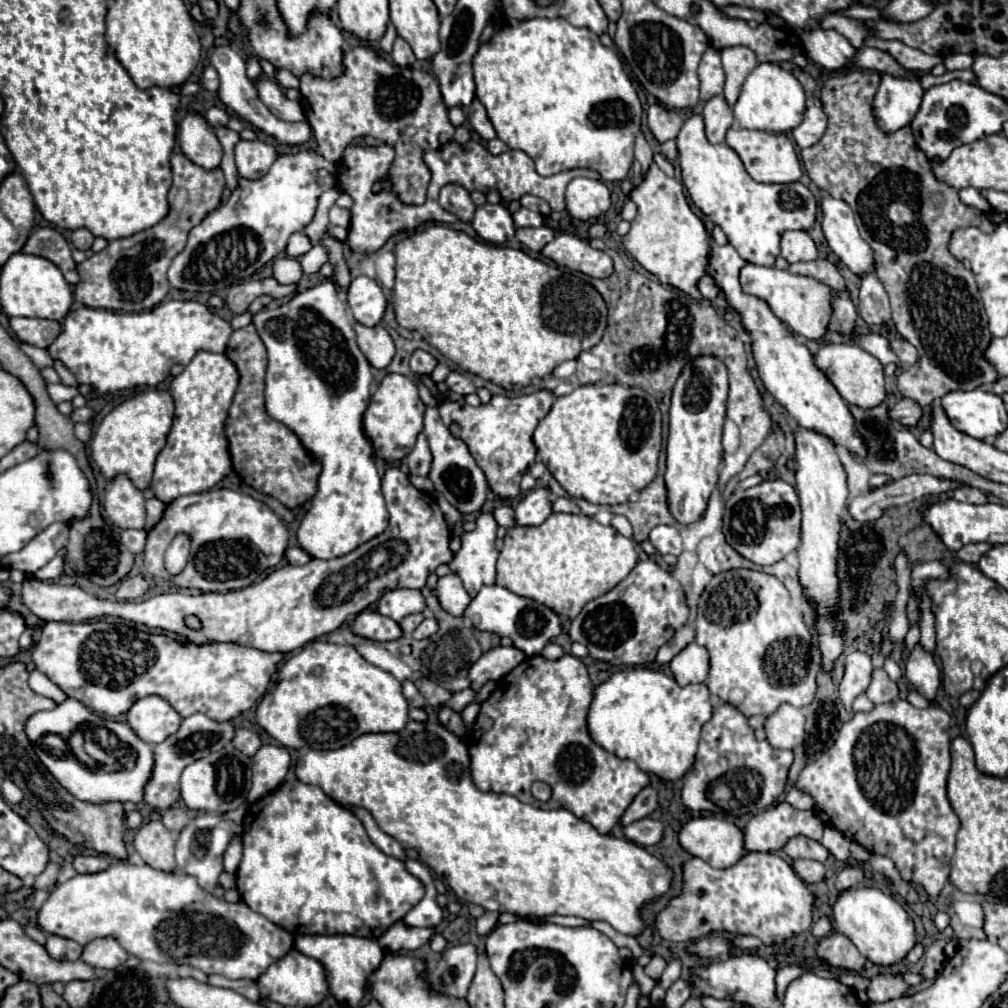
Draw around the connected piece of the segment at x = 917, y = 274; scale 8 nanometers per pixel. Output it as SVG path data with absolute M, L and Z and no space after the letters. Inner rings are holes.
M854 71L854 73L846 73L846 75L842 75L842 77L830 77L830 79L822 85L822 95L820 95L822 105L824 105L824 111L826 111L826 115L828 115L828 129L826 129L824 137L822 137L816 145L812 145L812 147L808 147L808 149L802 149L800 155L802 155L802 163L804 163L804 167L806 167L806 171L808 171L810 179L812 179L812 183L814 183L818 189L826 191L830 197L842 199L842 201L846 201L846 203L850 205L850 209L854 211L856 225L858 225L858 229L860 229L862 239L874 249L876 277L882 281L886 293L890 295L890 303L892 303L892 321L894 321L894 325L896 325L896 331L898 331L906 341L910 341L910 343L918 349L918 361L916 361L914 365L906 367L906 369L902 371L902 375L898 375L896 387L898 387L898 391L900 391L902 397L914 399L920 407L928 407L932 401L944 397L944 395L950 393L950 391L956 391L956 389L972 391L972 389L976 389L976 387L982 385L982 383L988 385L988 383L994 383L994 381L998 379L996 369L994 369L988 361L984 361L984 357L982 357L982 353L984 353L984 349L988 347L992 335L990 335L990 331L988 331L988 319L986 319L986 311L984 311L984 307L982 307L982 299L980 299L980 293L978 293L974 275L972 275L972 271L964 269L964 265L958 263L958 261L948 253L948 249L946 249L946 245L948 245L950 235L952 235L954 229L958 229L958 227L978 227L978 229L982 229L982 231L994 231L994 223L990 221L990 217L988 217L986 213L982 213L982 211L978 211L978 209L974 209L974 207L964 205L964 203L958 199L958 193L956 193L954 189L950 189L948 185L936 181L936 177L932 175L930 161L928 161L926 153L924 153L922 149L918 149L918 145L916 145L916 141L914 141L914 135L912 135L910 125L906 125L906 127L902 127L902 131L894 131L894 133L884 133L884 131L878 127L878 123L876 123L876 119L874 119L874 111L872 111L872 101L874 101L874 95L876 95L876 91L878 91L878 85L880 85L880 73L860 73L860 71ZM932 193L940 193L940 195L942 195L942 201L940 201L938 205L930 201L930 195L932 195Z

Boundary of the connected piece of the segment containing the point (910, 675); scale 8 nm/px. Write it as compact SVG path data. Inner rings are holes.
M920 643L914 645L914 649L906 651L906 679L912 683L912 687L924 695L926 699L934 699L936 691L940 687L940 671L934 661L934 655L924 649Z

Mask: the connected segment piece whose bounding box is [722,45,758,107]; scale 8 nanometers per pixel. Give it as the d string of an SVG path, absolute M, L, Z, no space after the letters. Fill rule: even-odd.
M736 45L736 47L722 49L722 65L726 71L724 99L730 107L734 107L734 103L740 95L740 87L742 87L746 75L750 75L750 71L758 65L758 59L756 59L754 51L750 51L748 47Z

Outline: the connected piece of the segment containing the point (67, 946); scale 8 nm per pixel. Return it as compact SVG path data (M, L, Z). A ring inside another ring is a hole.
M50 935L48 941L46 941L46 951L52 959L80 959L82 955L82 945L78 945L76 941L70 941L70 939L64 939L64 937L56 937L56 935Z

